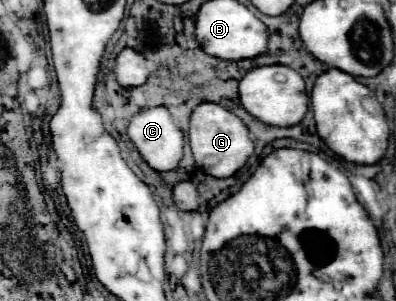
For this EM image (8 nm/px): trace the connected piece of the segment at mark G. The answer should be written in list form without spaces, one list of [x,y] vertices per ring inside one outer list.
[[[202,103],[192,111],[188,137],[190,137],[190,149],[196,165],[204,169],[208,175],[218,179],[232,177],[254,151],[254,143],[250,141],[244,123],[232,111],[216,103]]]

